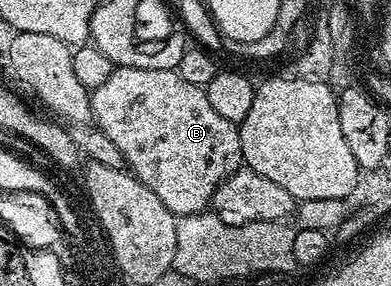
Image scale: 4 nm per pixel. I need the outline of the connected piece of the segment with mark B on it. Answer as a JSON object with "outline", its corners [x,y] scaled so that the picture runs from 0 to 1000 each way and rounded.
{"outline":[[[294,234],[292,255],[266,287],[261,318],[261,423],[248,444],[271,444],[307,538],[317,538],[322,584],[343,619],[389,664],[430,741],[448,759],[501,755],[537,727],[537,696],[609,587],[621,584],[619,500],[611,437],[552,399],[532,357],[524,308],[491,301],[450,245],[358,245]]]}

